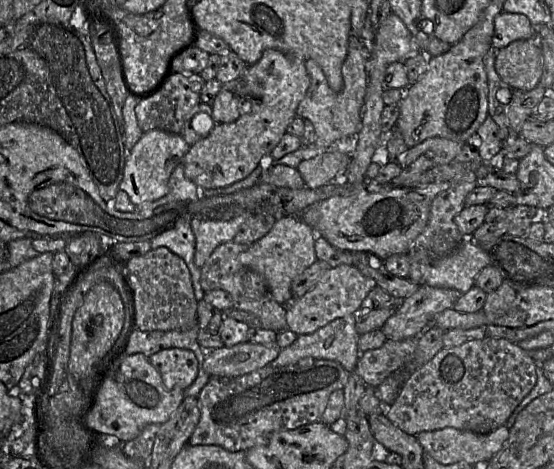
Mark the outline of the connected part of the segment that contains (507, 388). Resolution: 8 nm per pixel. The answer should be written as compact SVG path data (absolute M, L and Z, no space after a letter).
M486 336L456 347L443 347L429 362L408 375L396 400L387 410L385 408L385 414L395 426L410 435L446 427L487 434L506 425L512 412L536 382L537 363L526 350L507 339Z

